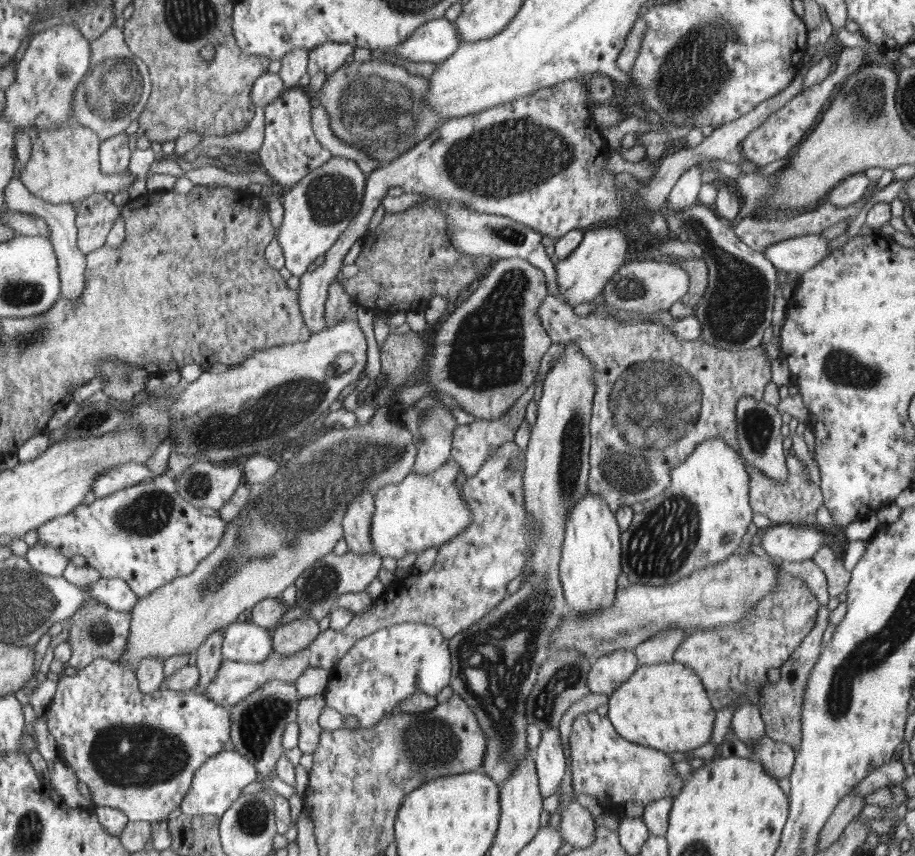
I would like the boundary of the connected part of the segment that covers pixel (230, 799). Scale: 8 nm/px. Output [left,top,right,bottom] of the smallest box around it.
[180,751,257,817]

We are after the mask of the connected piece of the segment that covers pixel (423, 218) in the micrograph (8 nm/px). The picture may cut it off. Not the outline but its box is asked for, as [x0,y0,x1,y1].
[339,198,495,314]

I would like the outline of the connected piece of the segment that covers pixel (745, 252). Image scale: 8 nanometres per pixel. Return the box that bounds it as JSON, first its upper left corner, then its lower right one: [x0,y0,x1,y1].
[660,198,777,350]

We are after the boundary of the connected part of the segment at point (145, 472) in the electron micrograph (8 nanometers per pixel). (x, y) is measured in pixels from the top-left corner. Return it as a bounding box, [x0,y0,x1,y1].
[93,463,157,498]

